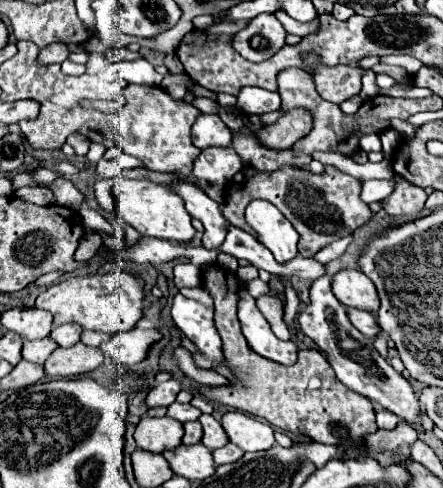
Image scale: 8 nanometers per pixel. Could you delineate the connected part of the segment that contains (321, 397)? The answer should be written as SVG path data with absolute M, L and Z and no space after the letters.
M220 264L206 266L202 270L202 288L214 298L216 330L222 338L224 360L236 376L236 382L230 382L226 386L196 386L196 390L212 402L266 418L270 424L284 432L304 434L322 444L338 444L344 448L344 454L340 458L360 456L360 438L366 432L374 432L378 428L374 422L374 404L338 382L330 362L324 358L324 354L320 354L320 350L300 350L298 360L292 366L280 366L278 362L260 358L248 346L240 330L240 320L236 314L240 300L240 280L234 272L226 270Z

